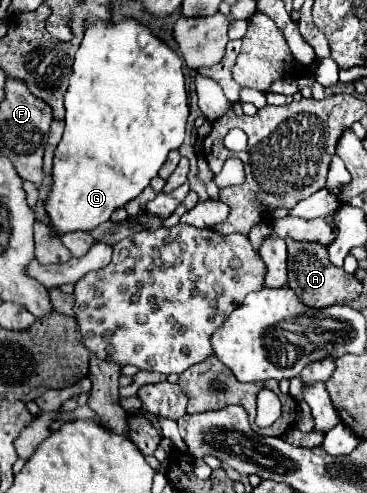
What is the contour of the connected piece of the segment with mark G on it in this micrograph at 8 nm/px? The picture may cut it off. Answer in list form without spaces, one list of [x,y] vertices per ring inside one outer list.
[[[95,18],[87,20],[87,32],[83,36],[83,42],[75,54],[75,62],[73,62],[73,74],[71,74],[71,82],[65,94],[65,132],[61,142],[55,148],[53,154],[53,168],[51,168],[51,190],[49,196],[45,198],[43,206],[45,212],[49,216],[49,226],[51,226],[51,236],[63,236],[67,232],[91,232],[93,228],[97,228],[99,224],[107,222],[111,218],[111,214],[117,208],[123,208],[129,200],[137,198],[145,186],[149,186],[151,178],[157,176],[159,168],[163,166],[163,162],[167,160],[167,154],[175,148],[181,146],[181,142],[185,140],[185,124],[189,118],[189,104],[187,104],[187,92],[185,92],[185,78],[183,78],[183,58],[173,52],[167,44],[163,44],[157,36],[153,36],[149,32],[149,28],[141,26],[135,20],[121,20],[121,22],[99,22]]]

